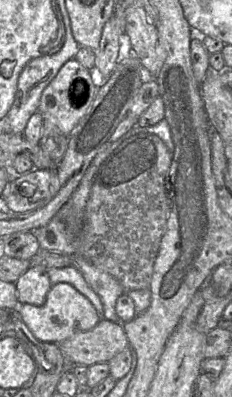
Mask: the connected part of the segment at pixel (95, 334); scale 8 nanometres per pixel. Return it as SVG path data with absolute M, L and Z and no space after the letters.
M102 318L94 328L63 341L59 347L67 361L89 367L108 363L130 344L121 322Z

